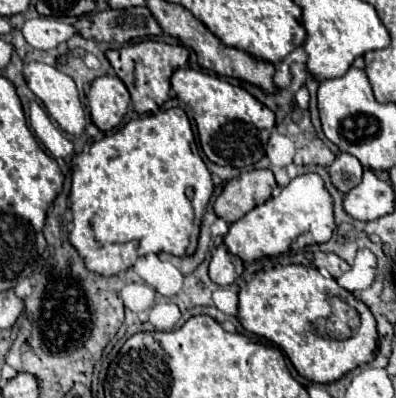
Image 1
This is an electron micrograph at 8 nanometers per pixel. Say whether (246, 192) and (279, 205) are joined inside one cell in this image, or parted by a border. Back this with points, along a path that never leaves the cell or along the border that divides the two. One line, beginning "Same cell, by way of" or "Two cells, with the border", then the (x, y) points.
Two cells, with the border (230, 225), (248, 214), (252, 208), (269, 200), (275, 193)

